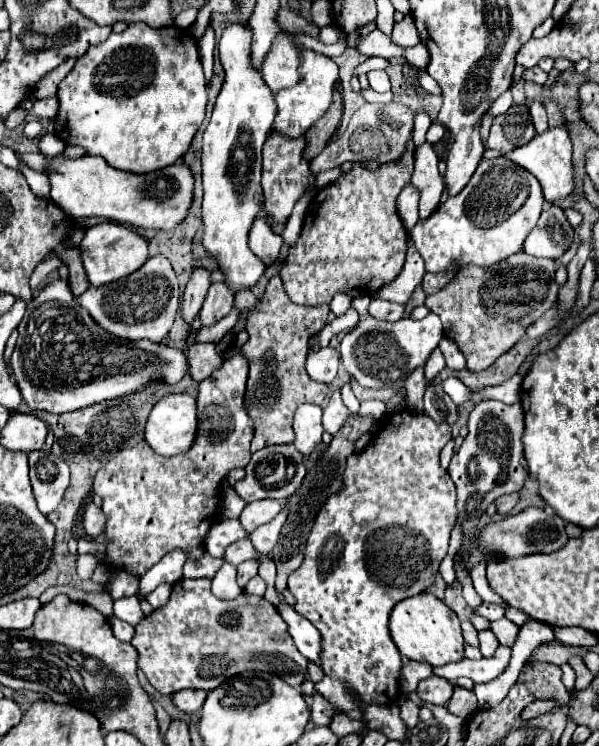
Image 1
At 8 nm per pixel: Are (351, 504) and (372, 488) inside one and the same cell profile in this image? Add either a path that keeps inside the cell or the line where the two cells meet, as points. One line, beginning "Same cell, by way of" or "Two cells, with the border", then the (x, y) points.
Same cell, by way of (349, 504), (367, 494)

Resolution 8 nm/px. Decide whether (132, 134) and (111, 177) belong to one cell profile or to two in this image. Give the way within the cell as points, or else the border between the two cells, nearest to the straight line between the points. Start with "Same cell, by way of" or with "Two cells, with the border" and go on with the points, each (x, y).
Two cells, with the border (85, 155), (100, 156), (109, 166), (127, 172), (134, 172), (135, 174), (148, 174), (155, 172), (155, 170), (162, 170), (181, 160)

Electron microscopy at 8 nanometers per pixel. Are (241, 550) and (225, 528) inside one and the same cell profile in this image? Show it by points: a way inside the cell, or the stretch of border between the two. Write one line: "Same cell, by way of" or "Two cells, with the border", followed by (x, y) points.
Two cells, with the border (223, 556), (225, 550), (227, 549), (227, 546), (230, 546), (231, 544), (233, 544), (233, 542), (236, 542), (237, 540), (242, 540), (249, 537)

